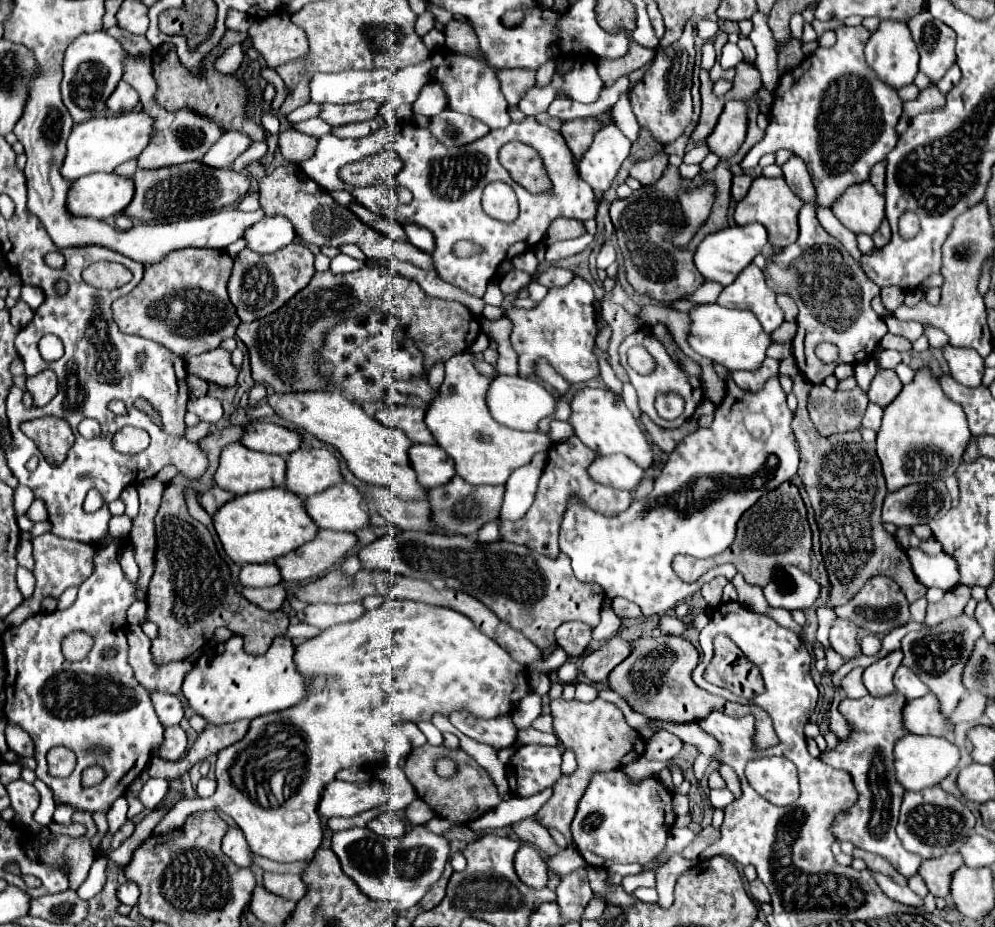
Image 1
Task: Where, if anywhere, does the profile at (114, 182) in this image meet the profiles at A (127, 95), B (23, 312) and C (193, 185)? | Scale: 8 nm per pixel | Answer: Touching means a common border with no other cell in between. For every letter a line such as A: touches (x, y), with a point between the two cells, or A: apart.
A: apart
B: apart
C: touches (133, 194)

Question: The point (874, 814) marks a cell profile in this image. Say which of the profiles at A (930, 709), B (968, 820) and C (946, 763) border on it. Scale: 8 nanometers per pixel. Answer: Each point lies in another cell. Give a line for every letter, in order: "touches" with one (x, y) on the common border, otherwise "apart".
A: touches (902, 717)
B: touches (897, 834)
C: touches (894, 765)

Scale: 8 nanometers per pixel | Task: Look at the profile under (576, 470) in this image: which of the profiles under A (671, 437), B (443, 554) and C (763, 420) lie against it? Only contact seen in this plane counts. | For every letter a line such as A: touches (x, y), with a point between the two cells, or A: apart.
A: apart
B: touches (529, 548)
C: touches (588, 505)

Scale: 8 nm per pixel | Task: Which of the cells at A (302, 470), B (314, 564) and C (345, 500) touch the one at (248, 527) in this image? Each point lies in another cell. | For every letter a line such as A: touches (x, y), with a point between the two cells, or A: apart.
A: touches (293, 492)
B: touches (299, 546)
C: touches (310, 513)

